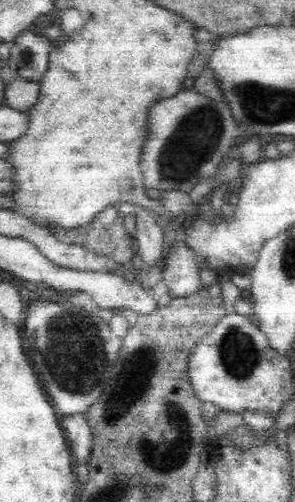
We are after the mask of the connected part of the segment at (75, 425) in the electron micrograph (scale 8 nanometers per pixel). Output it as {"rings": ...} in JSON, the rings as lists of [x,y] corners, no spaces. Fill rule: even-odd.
{"rings":[[[84,414],[66,416],[61,423],[65,428],[71,445],[72,453],[76,453],[78,464],[89,462],[92,453],[92,429]]]}

